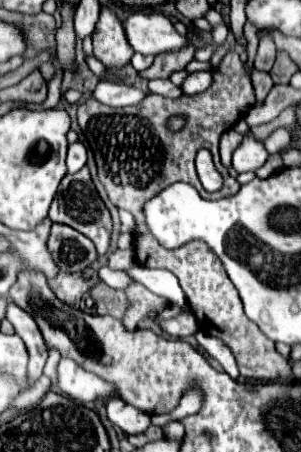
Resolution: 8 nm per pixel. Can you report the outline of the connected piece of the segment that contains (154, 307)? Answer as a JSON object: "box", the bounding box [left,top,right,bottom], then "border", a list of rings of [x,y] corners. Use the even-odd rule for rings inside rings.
{"box":[122,283,170,331],"border":[[[130,283],[126,289],[126,299],[128,299],[128,309],[122,317],[122,323],[128,331],[138,329],[138,323],[154,313],[164,311],[170,303],[159,296],[152,295],[142,283]]]}

